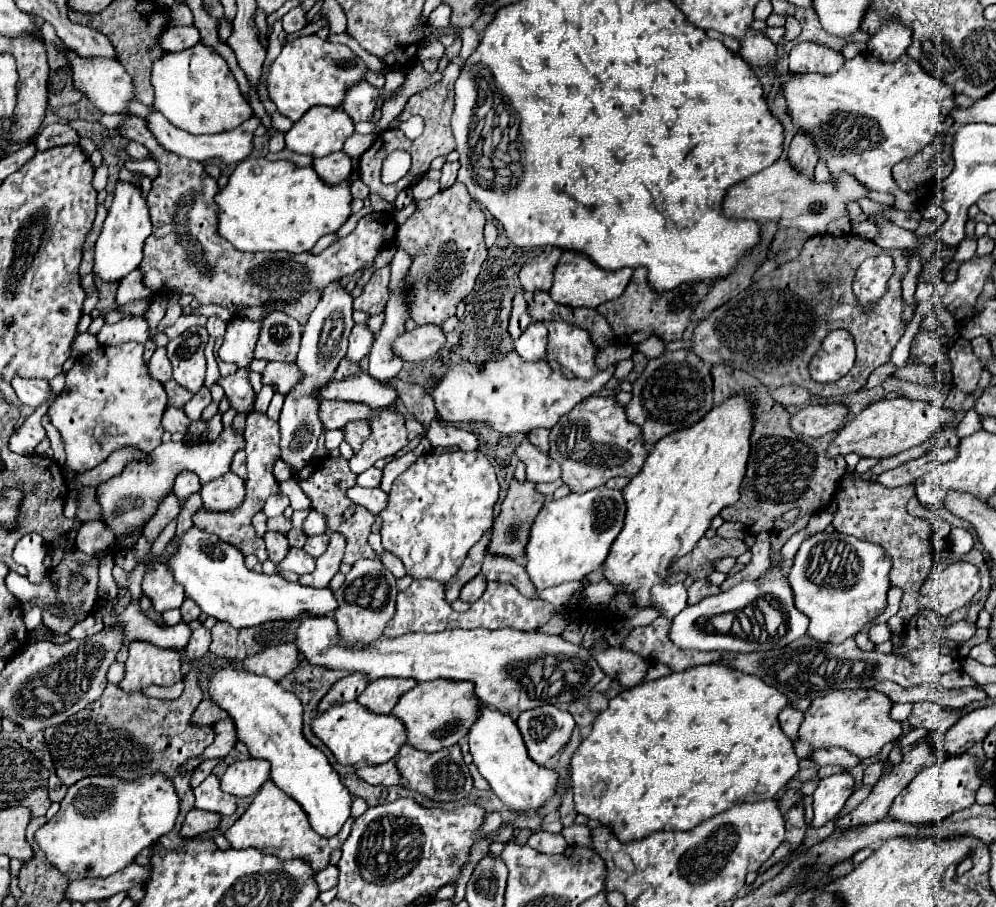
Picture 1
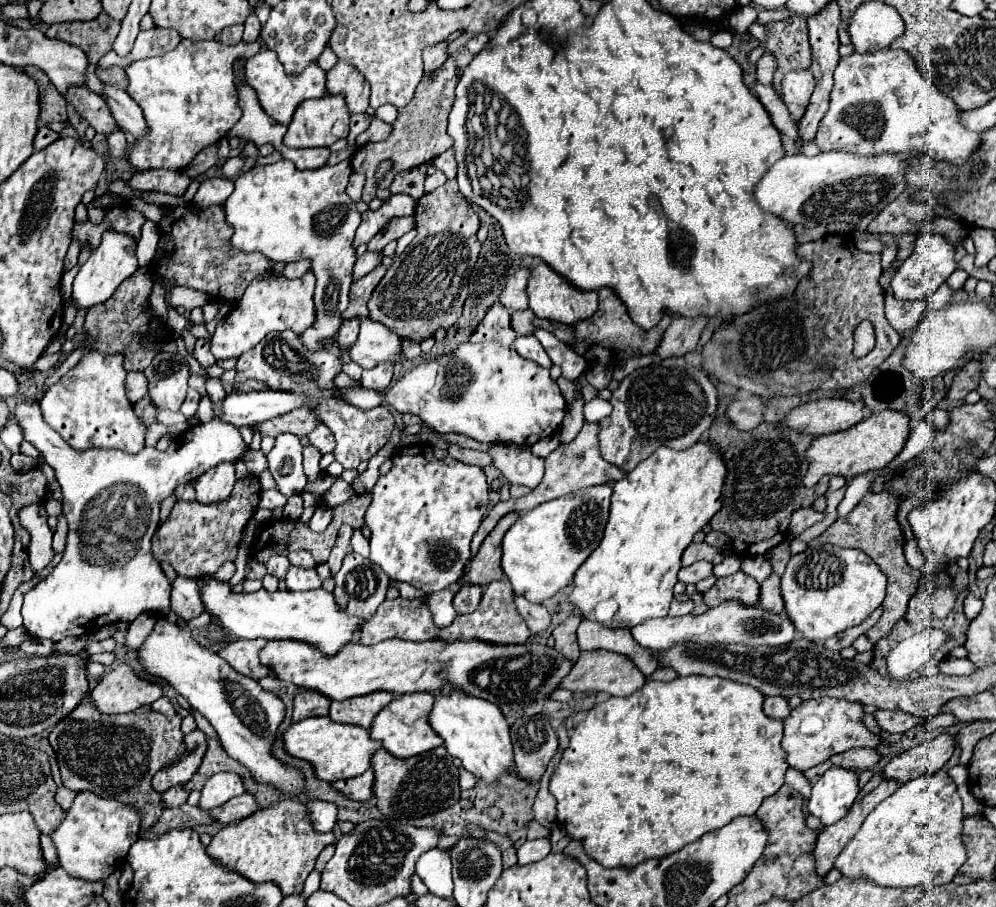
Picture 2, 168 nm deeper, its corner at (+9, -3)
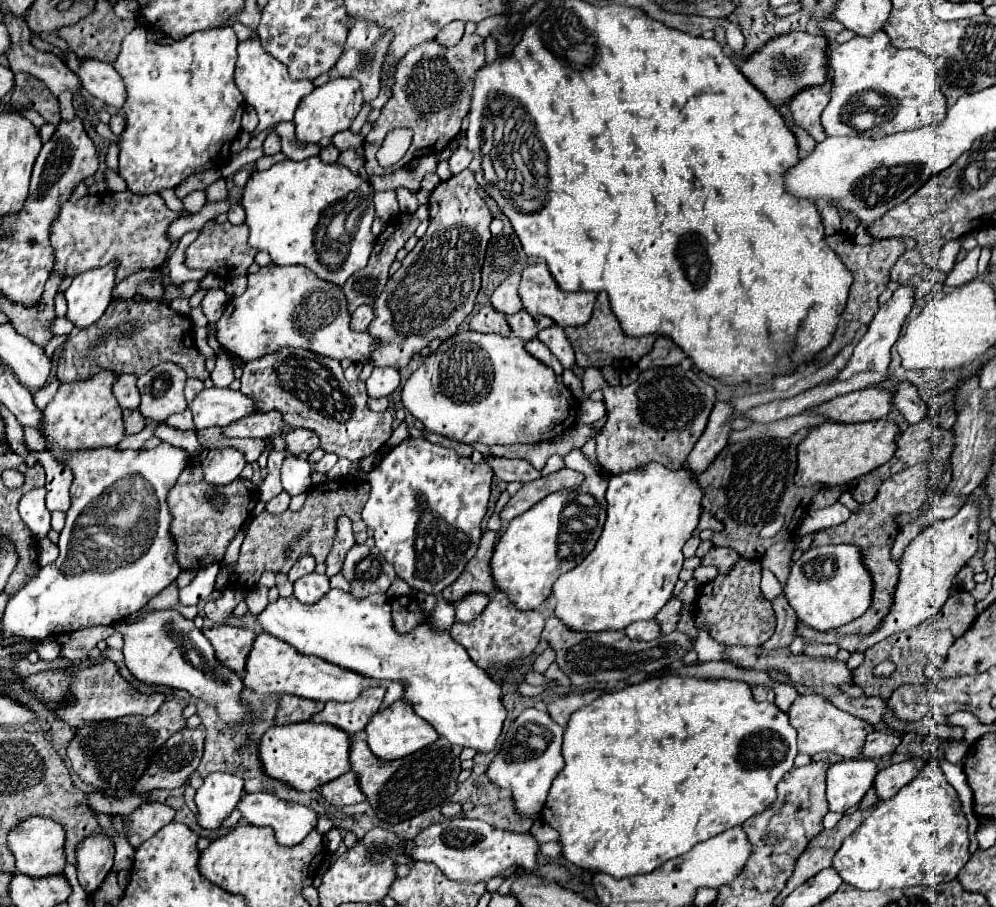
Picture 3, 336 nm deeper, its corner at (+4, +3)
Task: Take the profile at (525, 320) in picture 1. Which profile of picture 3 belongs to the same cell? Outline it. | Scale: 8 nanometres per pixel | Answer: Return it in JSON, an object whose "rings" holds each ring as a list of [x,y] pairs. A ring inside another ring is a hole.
{"rings":[[[484,306],[480,308],[478,314],[474,314],[474,318],[470,320],[470,328],[474,332],[494,332],[500,336],[510,336],[510,326],[506,324],[506,316],[496,312],[492,306]]]}

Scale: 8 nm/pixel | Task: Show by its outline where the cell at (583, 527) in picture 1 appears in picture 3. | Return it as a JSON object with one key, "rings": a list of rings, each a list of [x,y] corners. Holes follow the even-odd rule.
{"rings":[[[572,450],[564,462],[568,464],[568,468],[574,468],[578,472],[584,474],[584,482],[576,488],[570,490],[558,490],[550,496],[546,496],[544,500],[540,500],[536,506],[532,506],[528,512],[520,514],[516,520],[512,520],[506,530],[502,532],[502,536],[498,538],[496,546],[494,546],[494,554],[490,558],[490,568],[492,568],[492,578],[498,590],[508,594],[508,600],[512,600],[512,604],[518,610],[536,610],[552,592],[552,584],[556,582],[556,578],[572,568],[576,568],[596,546],[600,534],[602,534],[602,526],[606,522],[606,486],[608,486],[608,478],[600,476],[596,472],[596,468],[584,458],[584,454],[580,450]]]}

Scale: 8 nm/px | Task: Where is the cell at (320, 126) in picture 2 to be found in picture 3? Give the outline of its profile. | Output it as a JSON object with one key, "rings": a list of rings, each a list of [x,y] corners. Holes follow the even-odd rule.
{"rings":[[[334,78],[328,80],[324,86],[316,88],[312,94],[308,94],[294,116],[296,126],[296,138],[300,142],[320,142],[322,138],[332,138],[336,132],[348,130],[352,120],[358,116],[362,108],[362,90],[360,84],[354,78]]]}

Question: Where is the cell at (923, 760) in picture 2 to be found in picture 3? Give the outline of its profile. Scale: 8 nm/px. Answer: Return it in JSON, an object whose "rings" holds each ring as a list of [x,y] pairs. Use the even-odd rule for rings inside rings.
{"rings":[[[912,758],[900,764],[892,764],[884,770],[878,772],[876,780],[874,780],[874,790],[880,802],[890,800],[902,786],[906,786],[910,780],[916,778],[916,774],[920,772],[920,768],[924,766],[922,758]]]}

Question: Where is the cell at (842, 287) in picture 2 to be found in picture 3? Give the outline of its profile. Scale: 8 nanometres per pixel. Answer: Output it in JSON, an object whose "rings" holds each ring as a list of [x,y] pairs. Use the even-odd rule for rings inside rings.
{"rings":[[[838,232],[838,234],[832,234],[826,238],[826,242],[834,248],[834,252],[840,256],[840,260],[846,264],[846,268],[852,270],[854,274],[854,284],[850,288],[850,296],[848,296],[848,304],[846,304],[846,310],[842,312],[840,316],[840,322],[838,322],[838,328],[834,332],[834,338],[830,342],[830,346],[816,358],[816,366],[826,366],[832,362],[832,358],[848,344],[852,342],[856,330],[864,324],[868,324],[876,310],[878,310],[878,296],[886,290],[886,284],[890,282],[890,270],[892,266],[896,264],[896,260],[900,258],[900,254],[906,250],[904,242],[900,238],[884,238],[884,240],[874,240],[872,244],[866,244],[866,246],[858,246],[858,244],[852,244],[852,236],[850,234],[844,234],[844,232]]]}

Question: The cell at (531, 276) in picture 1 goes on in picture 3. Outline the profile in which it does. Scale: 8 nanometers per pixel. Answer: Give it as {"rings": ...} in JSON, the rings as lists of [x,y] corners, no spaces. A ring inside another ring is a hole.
{"rings":[[[520,274],[508,276],[490,296],[490,306],[500,314],[516,314],[522,310],[522,302],[518,298],[518,282]]]}

